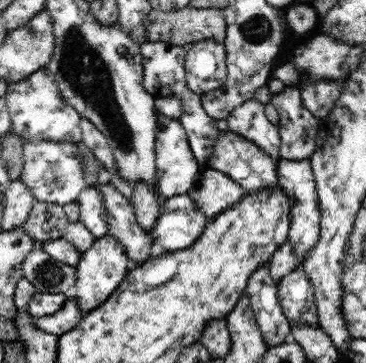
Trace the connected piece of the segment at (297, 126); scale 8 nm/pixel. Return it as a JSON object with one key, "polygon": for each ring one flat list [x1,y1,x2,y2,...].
{"polygon":[[286,86,282,92,272,95,270,104,280,116,279,156,292,160,308,160,318,148,319,119,303,106,298,88]]}

